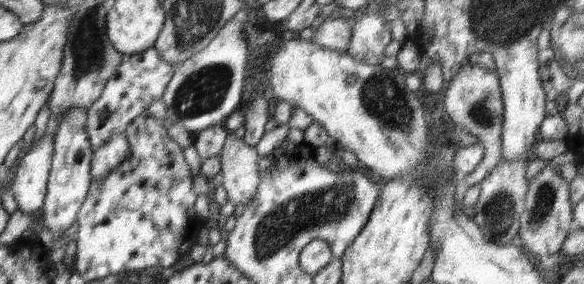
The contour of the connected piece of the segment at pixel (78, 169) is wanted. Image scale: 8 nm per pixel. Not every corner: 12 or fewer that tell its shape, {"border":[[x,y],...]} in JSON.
{"border":[[70,108],[53,137],[43,201],[54,243],[93,182],[87,115]]}

